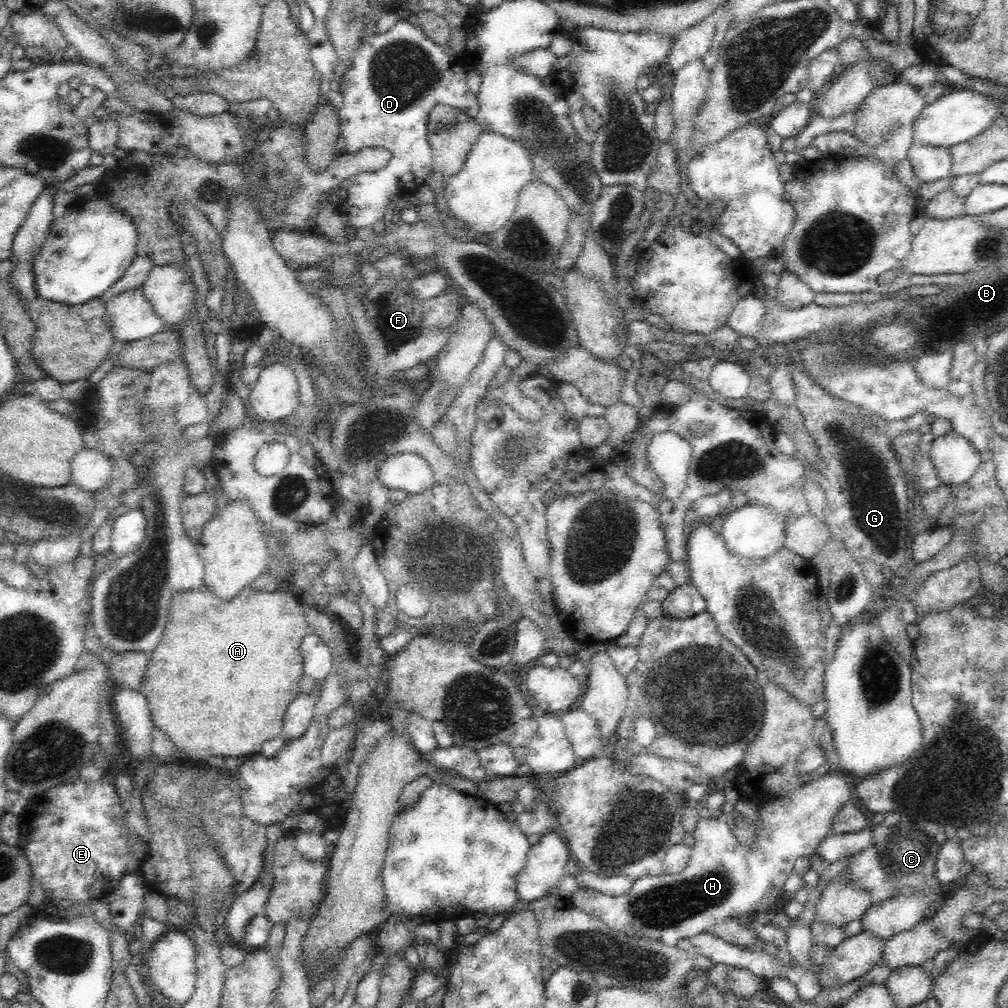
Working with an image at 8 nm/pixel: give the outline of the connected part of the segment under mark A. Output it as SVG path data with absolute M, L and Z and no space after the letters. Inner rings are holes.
M205 584L200 588L182 590L174 594L168 613L168 626L166 632L160 639L158 648L151 652L151 657L144 672L142 693L146 696L149 705L149 712L153 724L157 728L162 728L166 736L186 754L187 760L206 761L211 756L233 757L260 754L265 742L272 738L282 737L283 721L290 702L299 694L298 681L304 675L303 658L300 656L300 644L304 635L310 634L310 628L303 615L303 604L298 600L295 593L290 588L279 588L276 592L266 592L252 590L244 587L233 599L222 600L214 591Z

